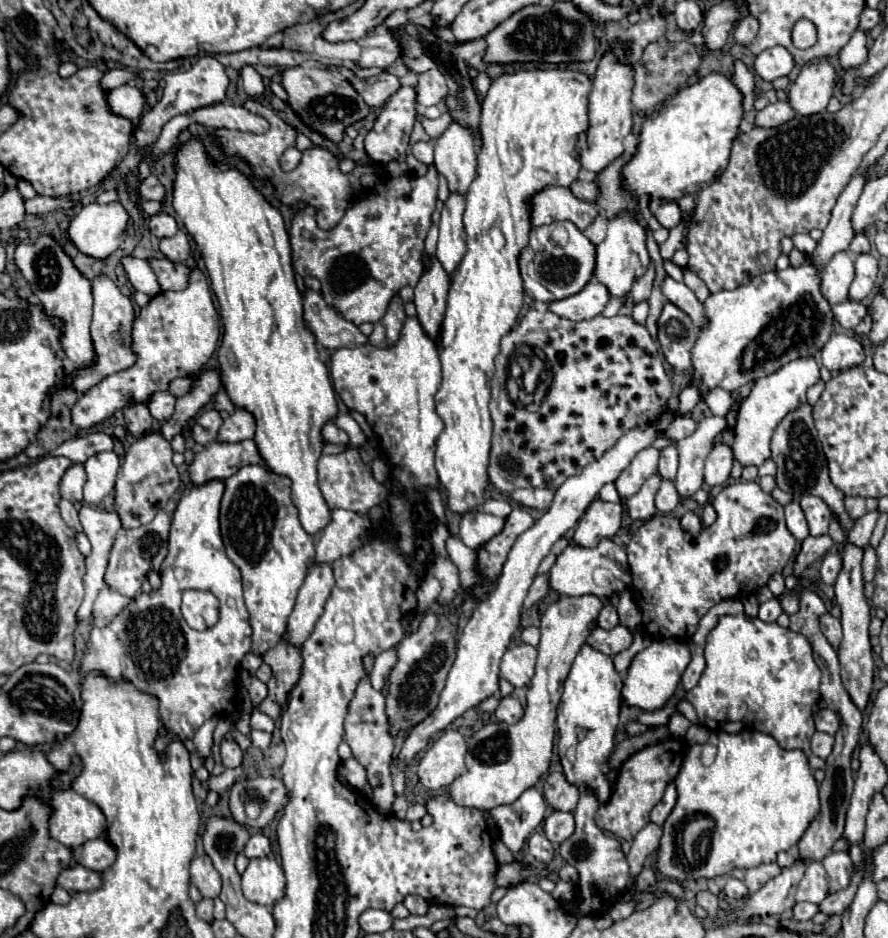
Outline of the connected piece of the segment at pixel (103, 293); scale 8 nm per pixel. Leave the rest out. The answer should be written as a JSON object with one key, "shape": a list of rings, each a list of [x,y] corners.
{"shape":[[[98,276],[92,280],[92,294],[94,294],[94,318],[92,318],[92,340],[94,350],[98,356],[98,362],[84,370],[74,370],[74,382],[72,388],[78,392],[86,392],[92,386],[96,386],[104,376],[110,376],[112,372],[122,372],[124,368],[130,368],[136,364],[136,352],[132,352],[132,324],[134,324],[134,308],[130,298],[126,298],[118,286],[106,278]]]}

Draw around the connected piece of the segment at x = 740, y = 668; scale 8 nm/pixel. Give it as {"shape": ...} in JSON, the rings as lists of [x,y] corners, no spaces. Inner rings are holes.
{"shape":[[[746,614],[736,616],[722,616],[716,624],[716,628],[706,638],[706,670],[692,688],[684,700],[688,700],[702,726],[710,730],[720,730],[726,722],[744,722],[752,730],[766,732],[778,740],[782,748],[800,748],[810,760],[810,768],[824,770],[824,760],[816,758],[810,752],[810,736],[814,734],[814,720],[812,720],[812,708],[820,700],[820,668],[816,666],[812,658],[812,648],[808,640],[792,632],[790,628],[782,628],[776,622],[762,622],[760,618],[748,618]]]}

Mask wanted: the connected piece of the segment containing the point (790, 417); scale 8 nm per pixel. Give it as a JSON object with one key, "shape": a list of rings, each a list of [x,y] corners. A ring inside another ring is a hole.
{"shape":[[[808,402],[800,404],[800,408],[788,412],[782,418],[782,422],[778,424],[778,428],[774,430],[772,458],[778,466],[778,474],[776,474],[778,488],[794,494],[796,498],[804,496],[804,494],[822,498],[828,504],[828,508],[834,512],[834,516],[838,518],[842,528],[846,532],[848,532],[848,528],[852,528],[854,522],[844,508],[844,492],[840,492],[840,488],[836,488],[828,476],[828,462],[822,452],[822,444],[816,436],[816,428],[814,428],[814,420],[812,420],[812,406]]]}

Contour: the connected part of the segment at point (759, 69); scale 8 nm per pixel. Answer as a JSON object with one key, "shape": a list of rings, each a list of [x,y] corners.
{"shape":[[[774,46],[774,48],[768,48],[756,56],[754,68],[762,80],[772,82],[780,76],[790,74],[790,70],[794,68],[794,58],[784,46]]]}

